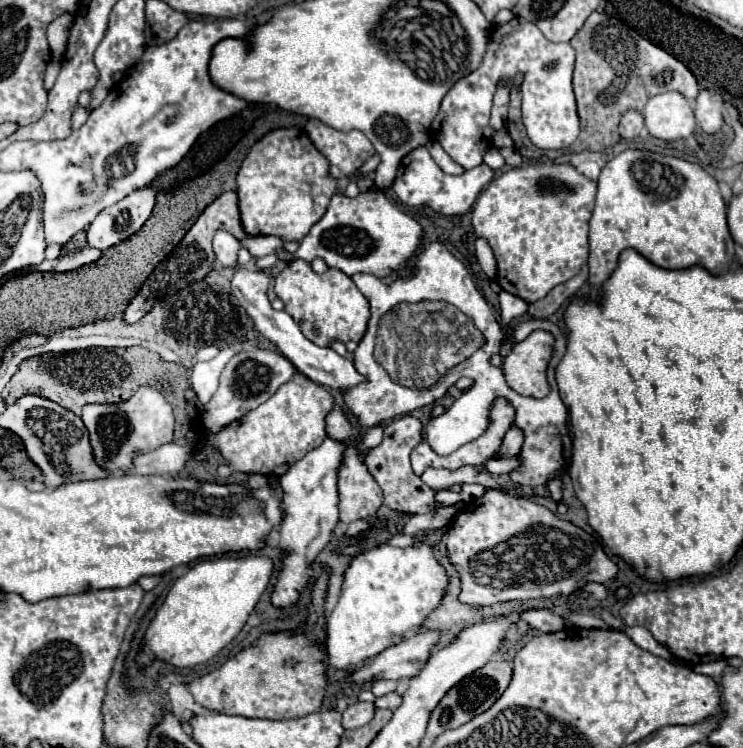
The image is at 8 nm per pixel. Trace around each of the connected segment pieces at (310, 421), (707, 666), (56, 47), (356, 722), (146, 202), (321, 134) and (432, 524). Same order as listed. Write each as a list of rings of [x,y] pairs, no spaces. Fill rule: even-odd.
[[[296,373],[294,379],[284,383],[266,403],[248,412],[238,423],[230,423],[222,431],[210,433],[206,441],[220,449],[232,471],[280,477],[290,469],[290,465],[326,439],[324,417],[332,407],[332,395],[322,385]]]
[[[718,659],[718,661],[712,661],[712,663],[702,663],[702,665],[696,665],[694,669],[698,673],[704,673],[704,675],[710,675],[712,679],[716,679],[720,683],[720,675],[722,675],[722,669],[724,669],[726,661],[724,659]]]
[[[66,13],[66,15],[60,15],[58,19],[54,19],[48,29],[46,29],[46,35],[48,35],[48,43],[50,43],[50,51],[52,51],[52,59],[62,59],[64,57],[64,51],[66,51],[66,43],[68,43],[68,35],[70,35],[70,27],[74,25],[74,15],[72,13]]]
[[[358,701],[358,703],[350,705],[342,715],[344,729],[356,729],[356,727],[362,727],[362,725],[370,723],[370,719],[374,717],[374,711],[376,711],[376,707],[372,703]]]
[[[144,187],[130,193],[116,205],[104,209],[86,229],[88,245],[106,251],[108,247],[118,245],[134,235],[150,217],[154,199],[156,191],[152,187]]]
[[[310,119],[304,129],[316,149],[330,161],[330,175],[334,179],[352,175],[368,157],[374,155],[374,145],[364,133],[338,131],[316,119]]]
[[[438,507],[436,511],[430,511],[430,513],[424,513],[424,515],[414,515],[404,525],[404,535],[412,535],[420,529],[444,529],[444,527],[450,525],[454,515],[456,515],[454,507]]]

